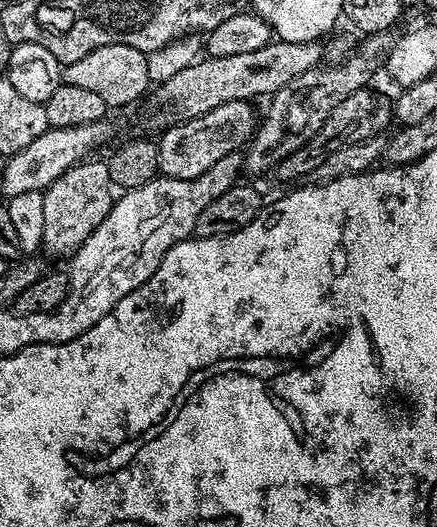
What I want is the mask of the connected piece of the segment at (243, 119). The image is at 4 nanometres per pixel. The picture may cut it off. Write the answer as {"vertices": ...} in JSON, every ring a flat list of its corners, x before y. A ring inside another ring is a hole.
{"vertices":[[227,102,200,118,189,118,179,124,172,124,161,138,160,174,165,178,197,178,202,172,211,171,227,154,232,154,240,145,247,143,258,129,258,114,252,111,253,103]]}

